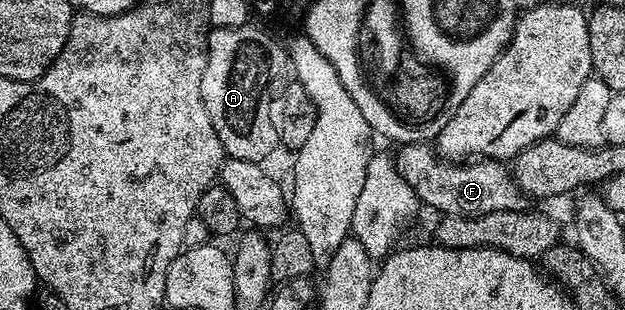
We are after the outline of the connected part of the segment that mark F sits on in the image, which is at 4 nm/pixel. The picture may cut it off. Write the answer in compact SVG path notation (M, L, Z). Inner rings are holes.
M429 143L404 144L397 149L396 159L402 176L423 205L435 208L442 216L483 216L496 210L524 212L528 197L501 160L476 159L469 162L443 160Z

